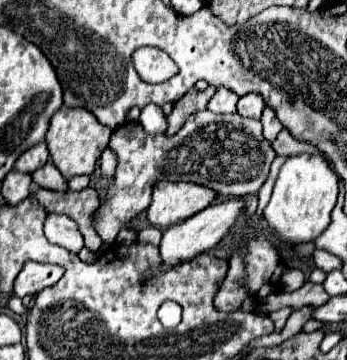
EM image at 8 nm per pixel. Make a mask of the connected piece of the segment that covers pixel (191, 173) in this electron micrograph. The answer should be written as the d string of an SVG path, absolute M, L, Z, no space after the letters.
M209 109L195 113L185 121L181 131L173 137L169 135L145 135L141 123L125 123L115 129L109 141L109 149L117 155L117 169L115 179L111 187L107 189L107 201L101 203L101 209L97 211L97 231L103 241L113 243L117 233L123 225L127 225L129 219L139 215L143 209L149 207L151 201L151 189L157 181L169 179L169 181L191 181L197 185L205 185L213 189L217 195L223 197L241 197L249 193L257 193L259 187L265 183L269 175L269 167L275 159L275 151L269 141L265 141L261 133L261 123L253 119L243 119L241 115L215 115Z

